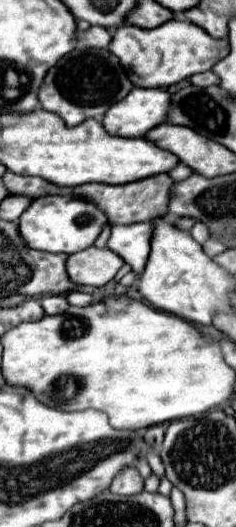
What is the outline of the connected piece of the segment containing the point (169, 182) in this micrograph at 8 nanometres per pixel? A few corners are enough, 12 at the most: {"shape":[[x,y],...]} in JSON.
{"shape":[[167,173],[127,185],[83,183],[111,225],[167,217]]}

